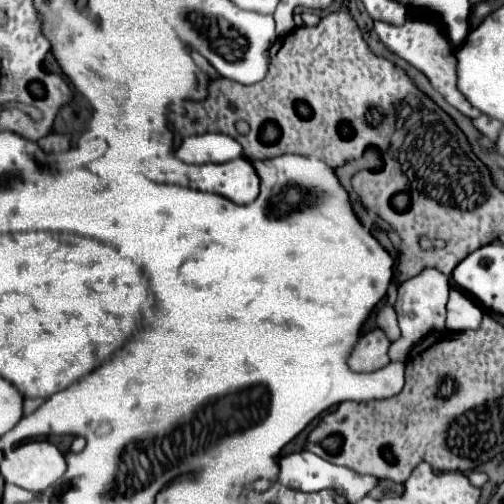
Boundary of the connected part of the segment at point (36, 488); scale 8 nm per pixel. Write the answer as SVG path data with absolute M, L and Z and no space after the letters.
M19 445L1 463L1 475L7 483L15 483L33 493L43 493L65 471L65 455L55 445Z

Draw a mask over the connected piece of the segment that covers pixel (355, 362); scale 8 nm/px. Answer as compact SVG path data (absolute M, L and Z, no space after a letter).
M373 329L361 335L347 357L347 365L351 371L369 373L385 367L389 363L387 349L391 341L381 333L381 329Z

